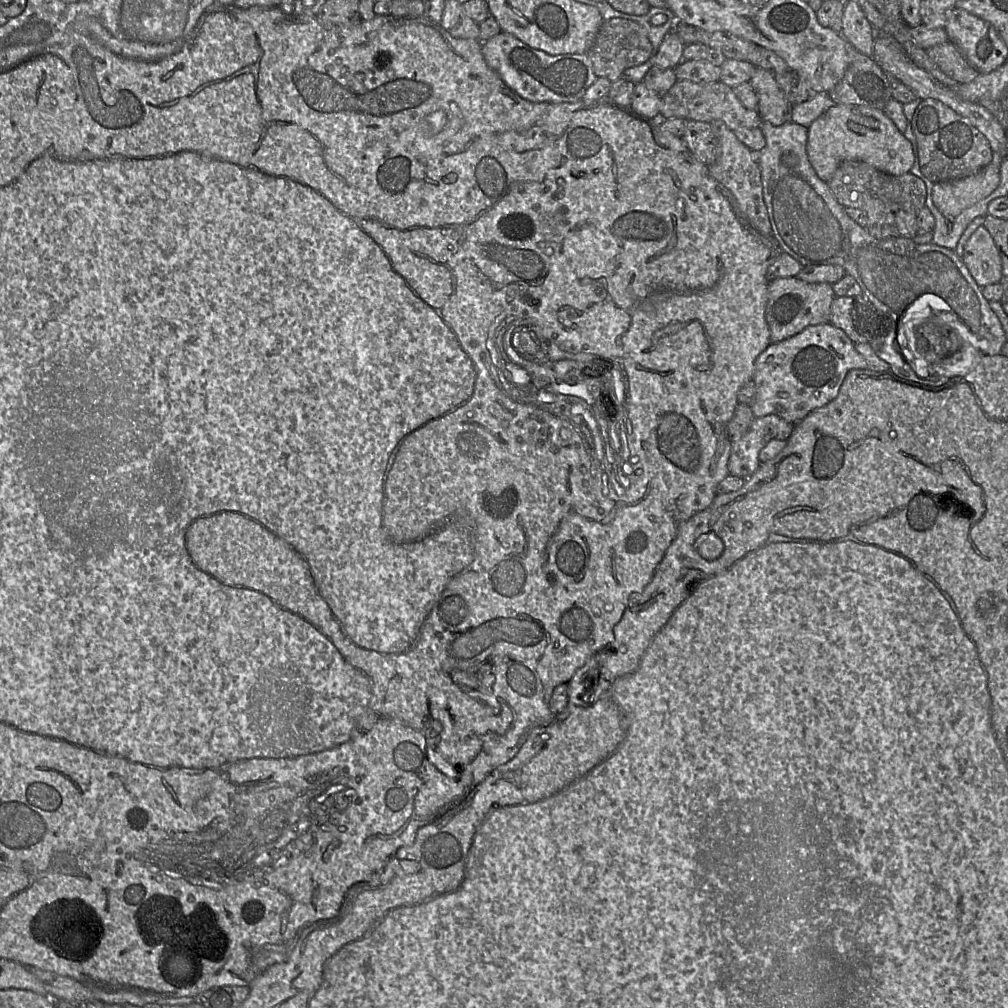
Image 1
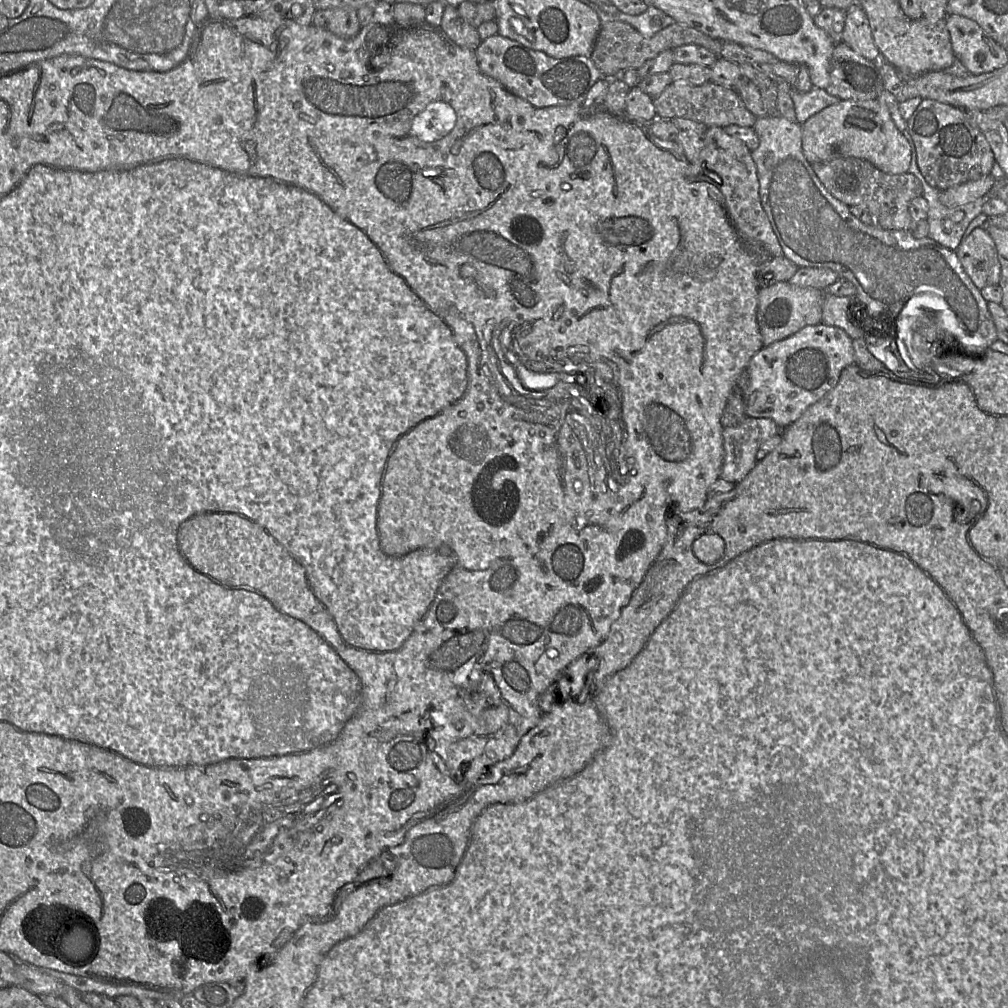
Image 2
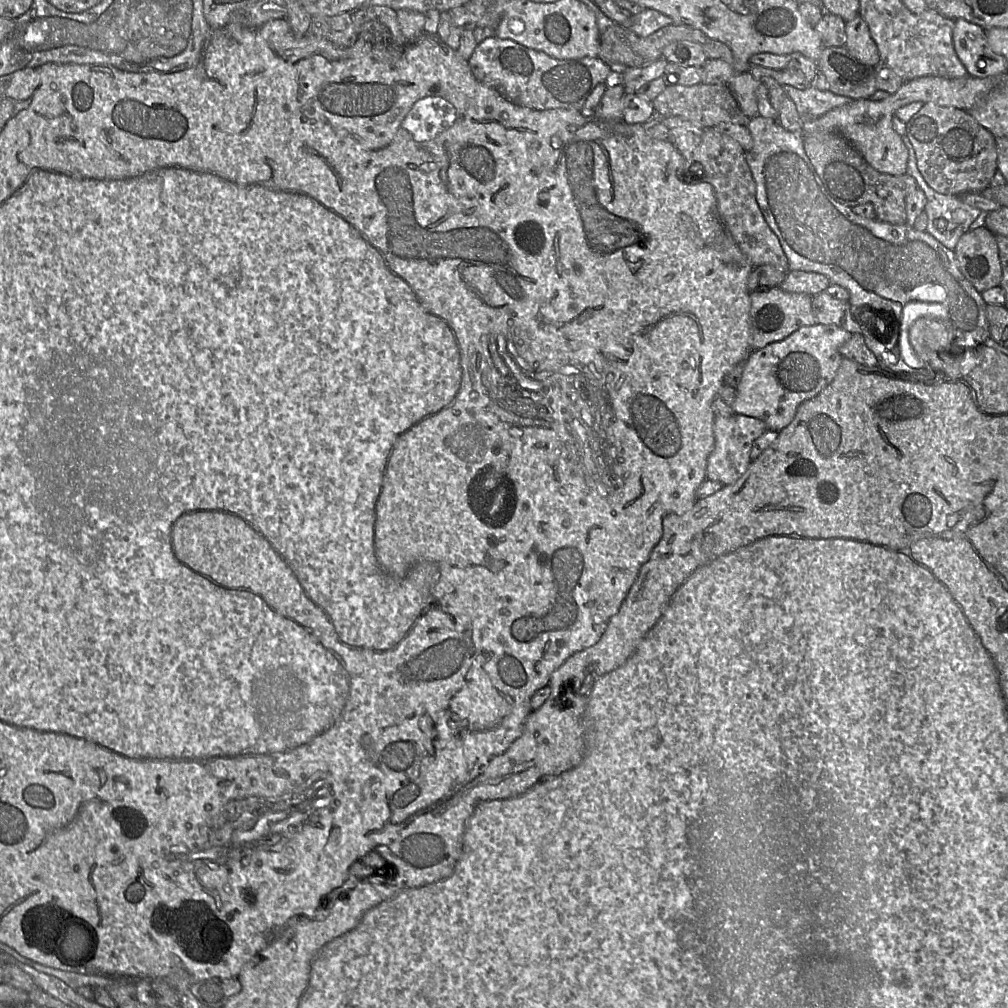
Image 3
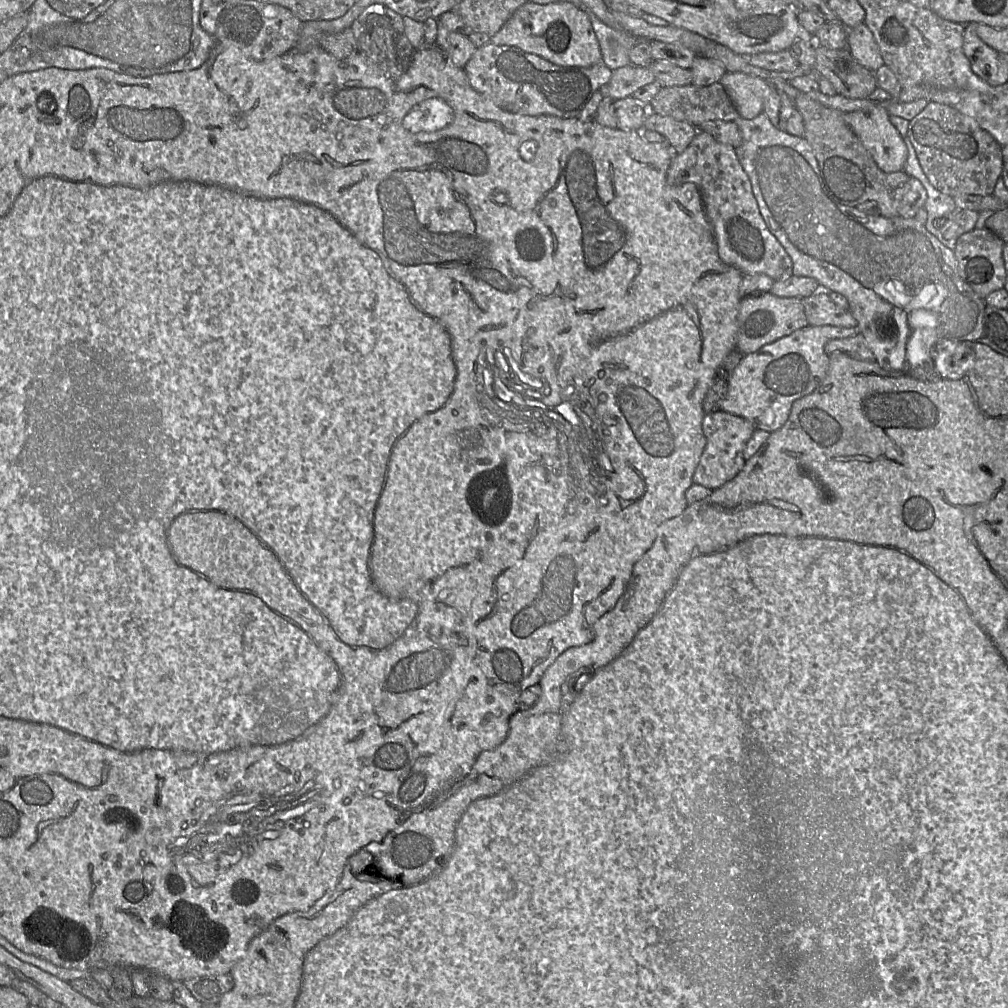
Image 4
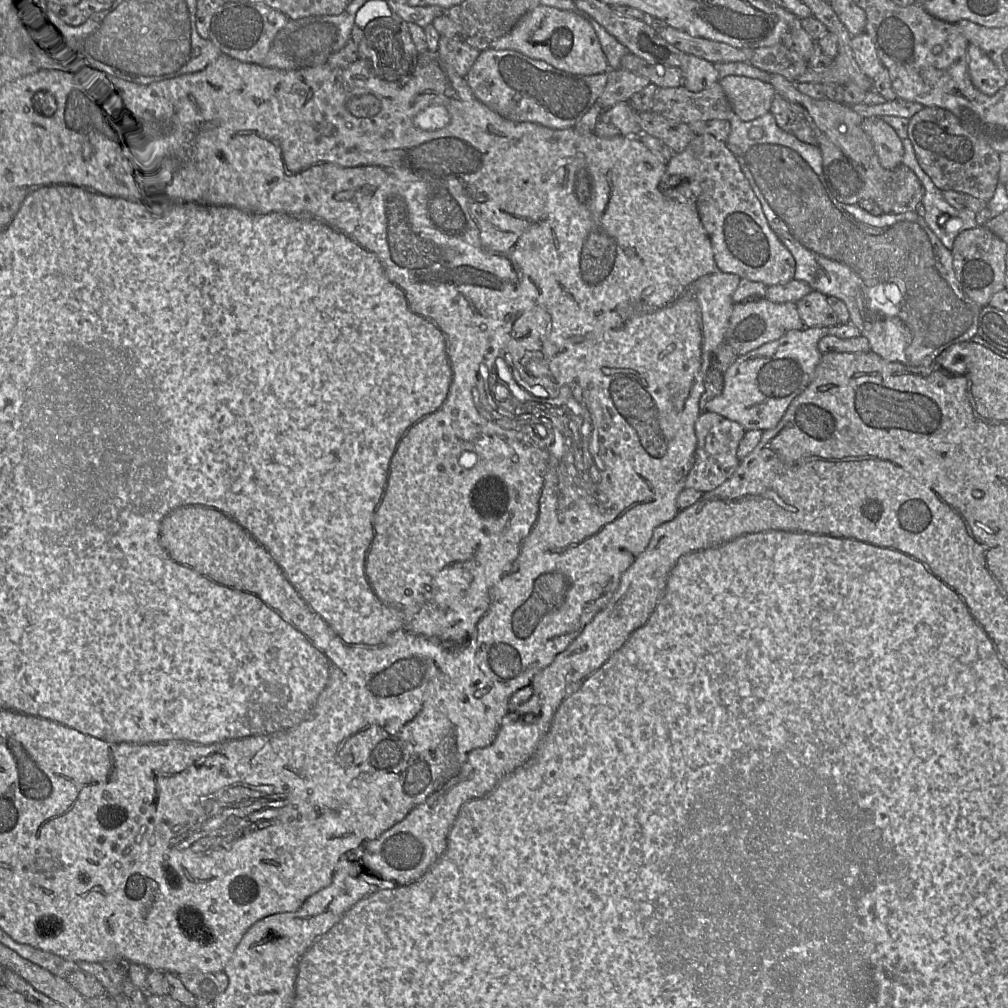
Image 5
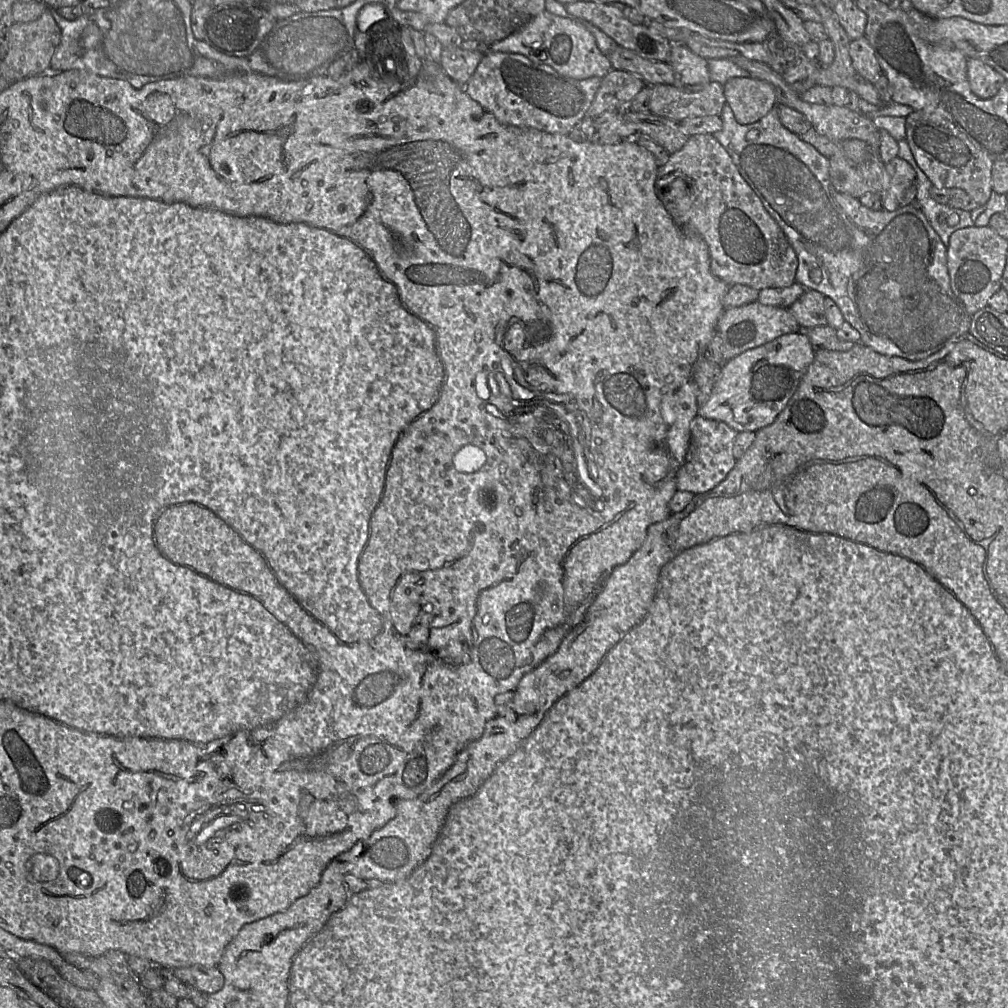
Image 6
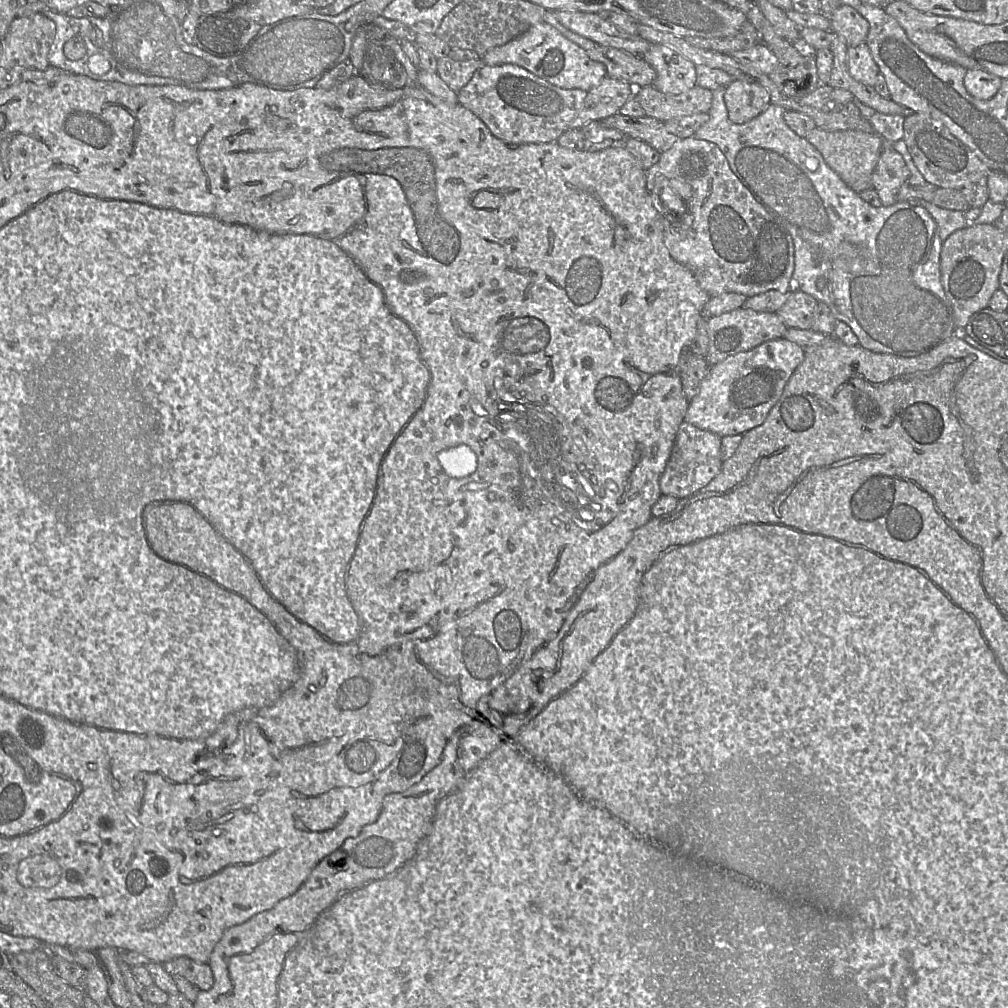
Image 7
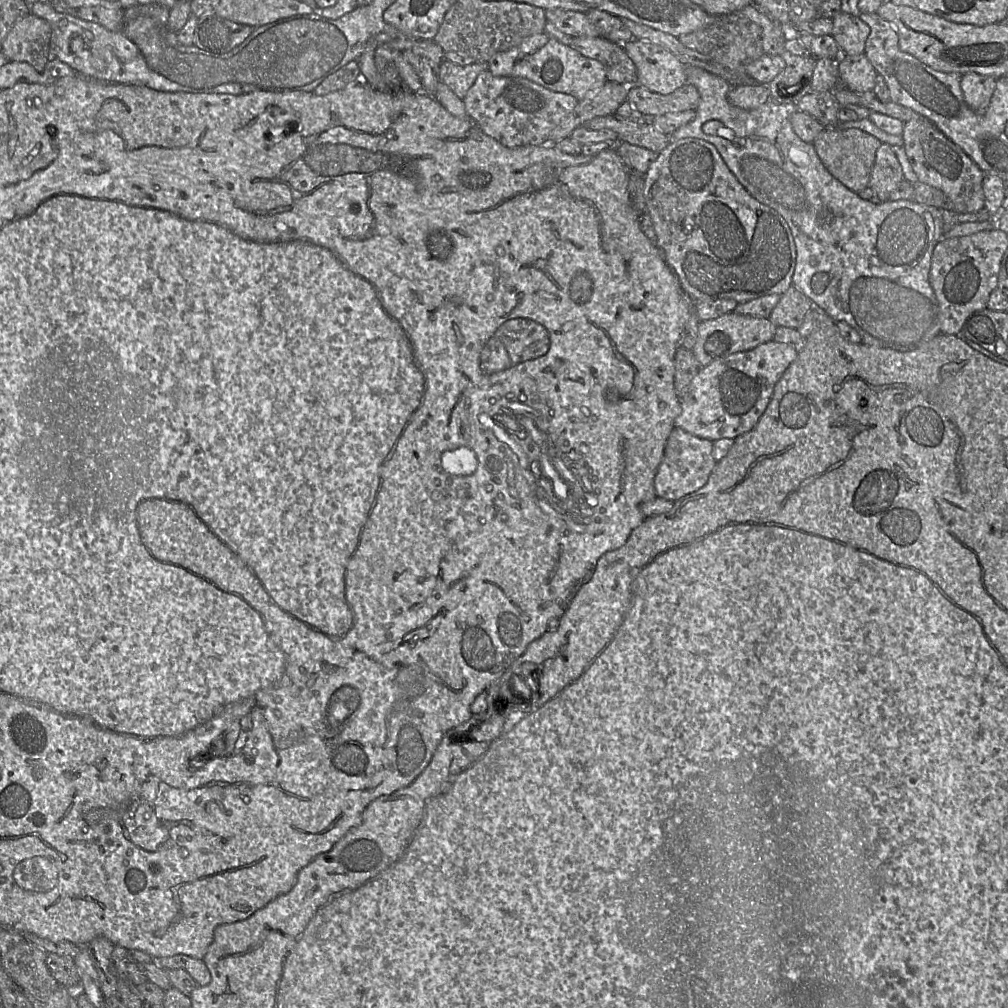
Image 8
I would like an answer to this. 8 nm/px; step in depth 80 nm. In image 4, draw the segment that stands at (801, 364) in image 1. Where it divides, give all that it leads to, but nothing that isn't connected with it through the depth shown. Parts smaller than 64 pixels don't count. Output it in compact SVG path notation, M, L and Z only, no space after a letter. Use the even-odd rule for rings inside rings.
M808 325L744 355L727 380L728 393L719 402L718 409L748 420L755 429L769 433L780 429L789 417L793 402L811 394L825 378L829 365L824 350L826 343L856 334L855 327Z

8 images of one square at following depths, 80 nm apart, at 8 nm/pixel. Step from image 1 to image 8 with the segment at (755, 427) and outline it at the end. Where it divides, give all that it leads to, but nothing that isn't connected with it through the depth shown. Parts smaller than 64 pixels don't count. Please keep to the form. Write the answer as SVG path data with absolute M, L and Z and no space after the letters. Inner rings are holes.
M674 427L667 439L664 455L654 478L656 496L676 501L702 488L717 462L712 451L711 440L699 438Z

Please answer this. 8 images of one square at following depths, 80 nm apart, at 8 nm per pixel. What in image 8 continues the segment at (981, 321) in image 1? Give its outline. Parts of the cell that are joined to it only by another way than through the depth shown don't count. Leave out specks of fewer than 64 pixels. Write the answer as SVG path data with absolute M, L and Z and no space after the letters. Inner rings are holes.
M687 66L686 78L687 83L695 86L700 94L700 102L695 109L696 116L692 121L681 126L668 136L670 136L671 141L678 141L685 138L696 138L713 144L721 154L731 172L748 190L748 192L760 203L771 207L785 219L791 229L797 249L797 262L793 275L793 285L815 303L816 306L823 309L834 321L845 321L853 327L860 334L861 342L864 344L905 351L914 348L920 343L924 334L936 319L935 294L929 282L929 272L933 250L943 238L941 209L934 206L920 204L913 200L887 201L874 204L862 199L858 193L847 188L825 168L812 143L807 143L801 140L795 133L790 119L791 116L798 111L797 104L777 104L773 101L768 101L755 109L745 110L734 106L729 102L728 93L732 86L723 78L695 66ZM711 120L718 120L723 123L722 127L731 129L734 132L733 141L719 136L718 133L716 135L706 134L703 127L705 123Z

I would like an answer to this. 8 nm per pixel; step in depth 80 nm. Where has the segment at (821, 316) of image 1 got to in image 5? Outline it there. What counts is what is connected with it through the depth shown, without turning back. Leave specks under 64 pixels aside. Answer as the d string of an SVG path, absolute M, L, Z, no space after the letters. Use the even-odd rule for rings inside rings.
M766 298L749 300L734 304L726 332L726 342L739 357L759 348L763 344L781 338L789 331L801 330L804 327L794 302L775 303Z

